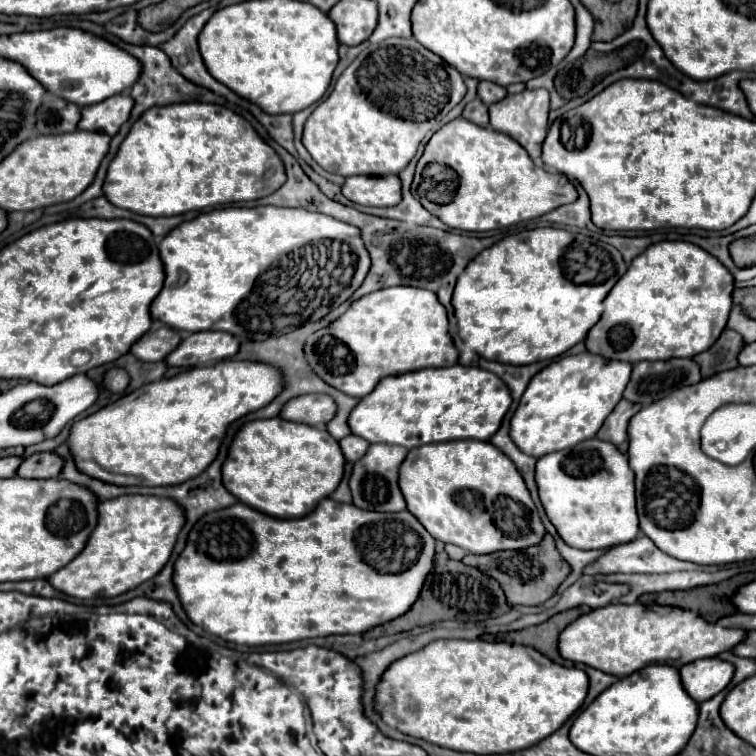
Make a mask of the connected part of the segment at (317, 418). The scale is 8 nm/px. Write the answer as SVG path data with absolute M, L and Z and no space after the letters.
M310 393L310 395L290 399L282 407L280 417L286 419L286 421L296 421L296 423L312 425L312 427L322 427L334 417L334 413L336 413L336 403L334 403L332 397Z

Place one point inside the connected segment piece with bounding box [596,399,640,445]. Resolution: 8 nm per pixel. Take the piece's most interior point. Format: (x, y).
(614, 429)

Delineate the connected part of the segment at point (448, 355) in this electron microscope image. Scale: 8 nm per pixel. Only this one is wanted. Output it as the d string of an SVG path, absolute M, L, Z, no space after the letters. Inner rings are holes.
M402 285L386 287L380 289L378 293L368 293L366 297L354 301L344 315L340 315L328 327L318 329L314 335L306 339L304 353L308 365L324 383L356 399L368 395L382 377L400 375L422 367L448 367L448 365L456 365L458 361L458 351L448 333L448 315L444 305L440 305L434 293L430 293L428 289L402 287Z

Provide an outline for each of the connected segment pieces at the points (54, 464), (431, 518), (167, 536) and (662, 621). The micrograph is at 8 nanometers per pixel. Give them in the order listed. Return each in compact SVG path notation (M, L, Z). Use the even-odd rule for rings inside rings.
M36 453L22 461L18 467L18 477L24 479L54 479L62 469L62 459L56 453Z
M462 439L434 443L434 455L420 455L420 449L412 449L400 467L398 485L406 497L406 509L414 513L424 529L442 543L452 543L468 553L482 555L504 549L524 549L542 541L544 527L518 469L500 449L488 441L482 443L476 439Z
M122 495L98 503L98 523L86 547L68 565L48 577L48 583L76 599L116 597L154 577L168 561L178 531L184 525L182 509L170 499L146 495Z
M606 605L580 615L558 637L558 651L572 663L582 663L614 677L630 675L650 663L670 663L680 669L704 657L716 657L742 641L746 631L706 623L692 611L664 605Z

